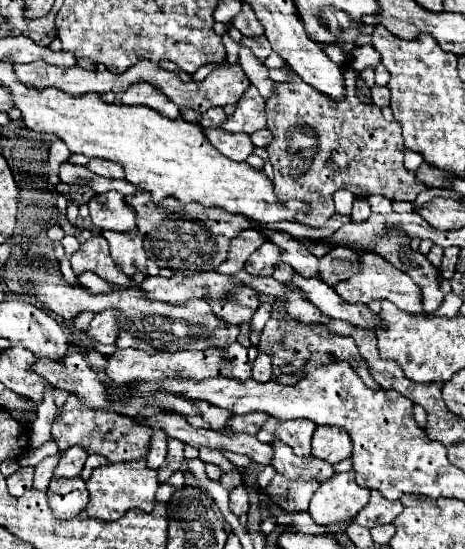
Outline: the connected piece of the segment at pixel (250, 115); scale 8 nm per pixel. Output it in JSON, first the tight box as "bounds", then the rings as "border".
{"bounds":[222,85,266,133],"border":[[[250,85],[246,89],[246,93],[242,95],[242,99],[236,105],[234,117],[230,115],[224,123],[222,129],[230,131],[230,133],[256,133],[260,129],[266,129],[266,101],[260,97],[258,89],[254,85]]]}

